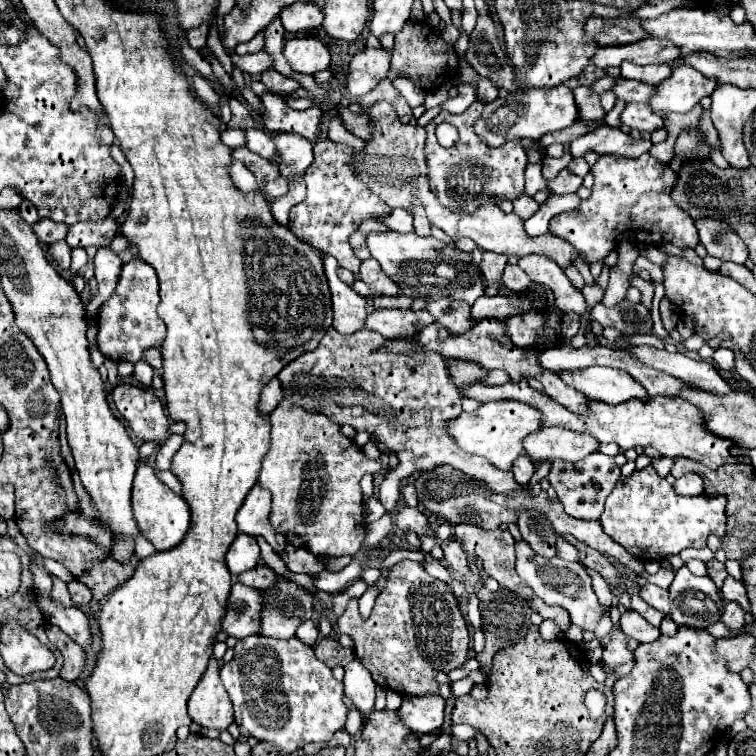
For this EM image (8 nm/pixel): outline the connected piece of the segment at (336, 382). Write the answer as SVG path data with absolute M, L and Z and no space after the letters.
M329 328L313 352L305 352L303 356L289 362L277 374L277 378L281 382L283 398L291 398L291 402L303 406L307 412L325 414L339 426L351 424L357 432L365 430L385 450L395 452L399 466L389 472L379 486L379 500L387 512L395 512L397 508L397 500L393 498L399 496L399 484L403 478L415 470L431 470L439 464L449 464L469 476L475 476L477 480L485 480L489 490L495 494L511 494L517 490L519 494L509 500L509 508L519 508L523 504L527 508L535 508L545 518L549 518L559 534L575 536L579 542L599 550L605 556L613 556L617 562L637 574L643 570L643 562L615 544L615 540L603 532L599 522L567 516L559 502L555 506L549 504L547 494L539 494L537 498L527 500L527 492L515 484L511 472L499 472L497 468L491 468L487 460L463 452L443 428L449 418L455 418L461 412L461 394L451 380L447 362L433 352L427 352L427 356L387 356L387 352L375 352L383 340L383 336L371 330L339 334L335 328Z

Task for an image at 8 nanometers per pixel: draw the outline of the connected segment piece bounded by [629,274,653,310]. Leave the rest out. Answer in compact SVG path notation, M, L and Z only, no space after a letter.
M633 274L631 278L631 286L635 286L635 288L639 288L641 290L641 294L643 294L643 304L651 310L651 300L653 300L653 284L651 282L645 282L645 280L641 280L637 274Z

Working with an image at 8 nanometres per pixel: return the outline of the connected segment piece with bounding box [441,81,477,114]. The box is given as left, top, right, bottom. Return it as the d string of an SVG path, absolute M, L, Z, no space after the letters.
M461 83L461 92L455 96L455 98L447 98L443 104L441 104L441 110L445 110L445 112L451 112L451 114L461 114L461 112L465 112L473 102L475 102L475 88L473 86L469 86L469 84Z

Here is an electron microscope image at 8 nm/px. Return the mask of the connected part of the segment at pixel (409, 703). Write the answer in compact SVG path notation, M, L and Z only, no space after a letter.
M405 696L397 712L411 732L423 736L441 728L443 708L445 700L441 696Z

